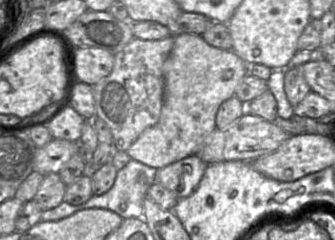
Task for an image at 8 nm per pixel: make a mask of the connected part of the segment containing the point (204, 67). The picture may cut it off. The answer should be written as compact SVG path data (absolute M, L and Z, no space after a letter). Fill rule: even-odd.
M173 33L172 50L162 65L164 100L158 122L146 128L127 149L127 154L155 169L163 168L185 157L195 155L205 139L216 129L216 114L219 106L235 96L241 79L248 74L247 65L233 50L223 50L209 45L201 35Z

